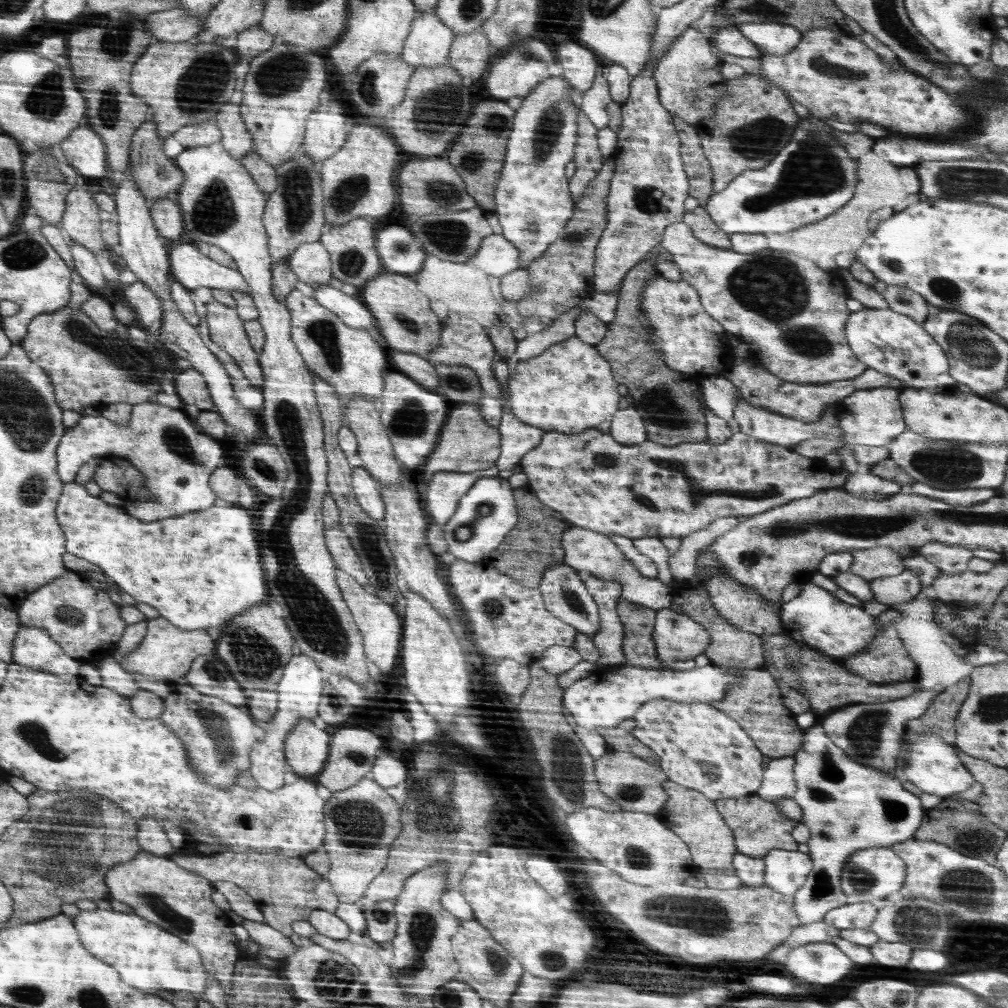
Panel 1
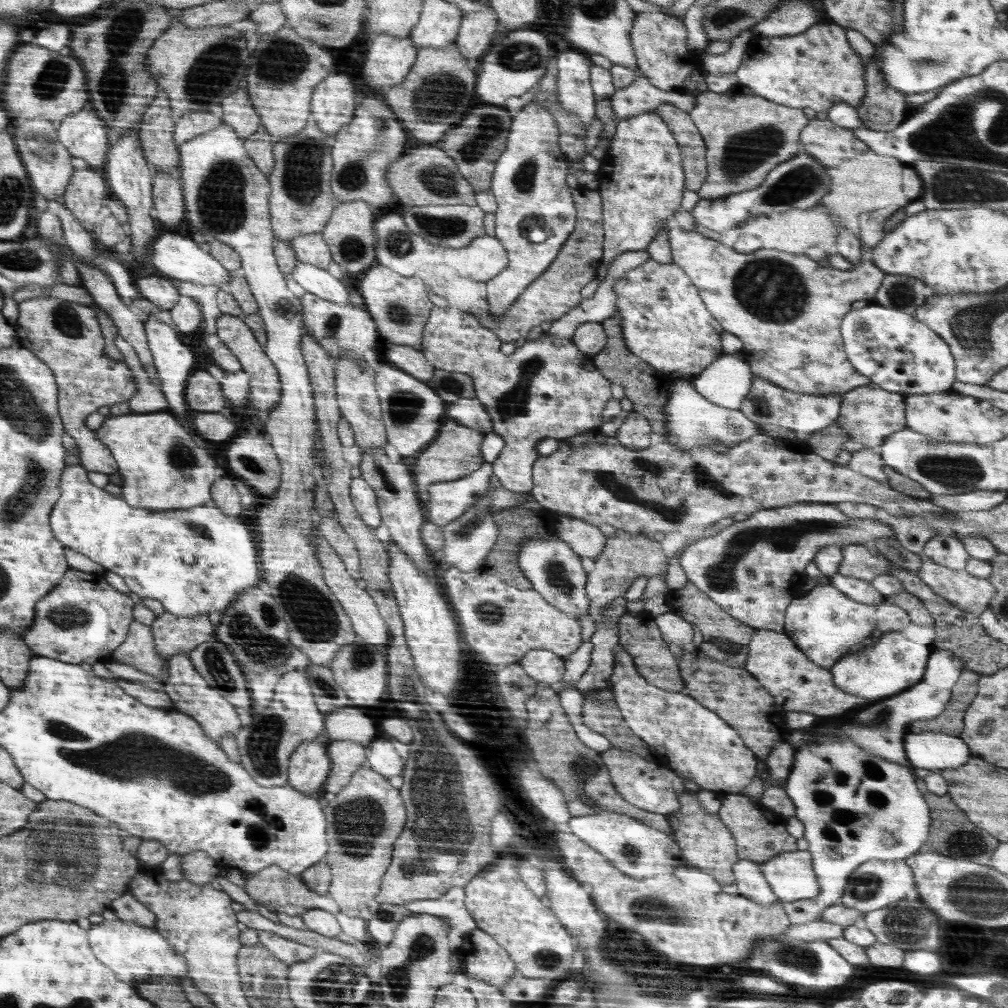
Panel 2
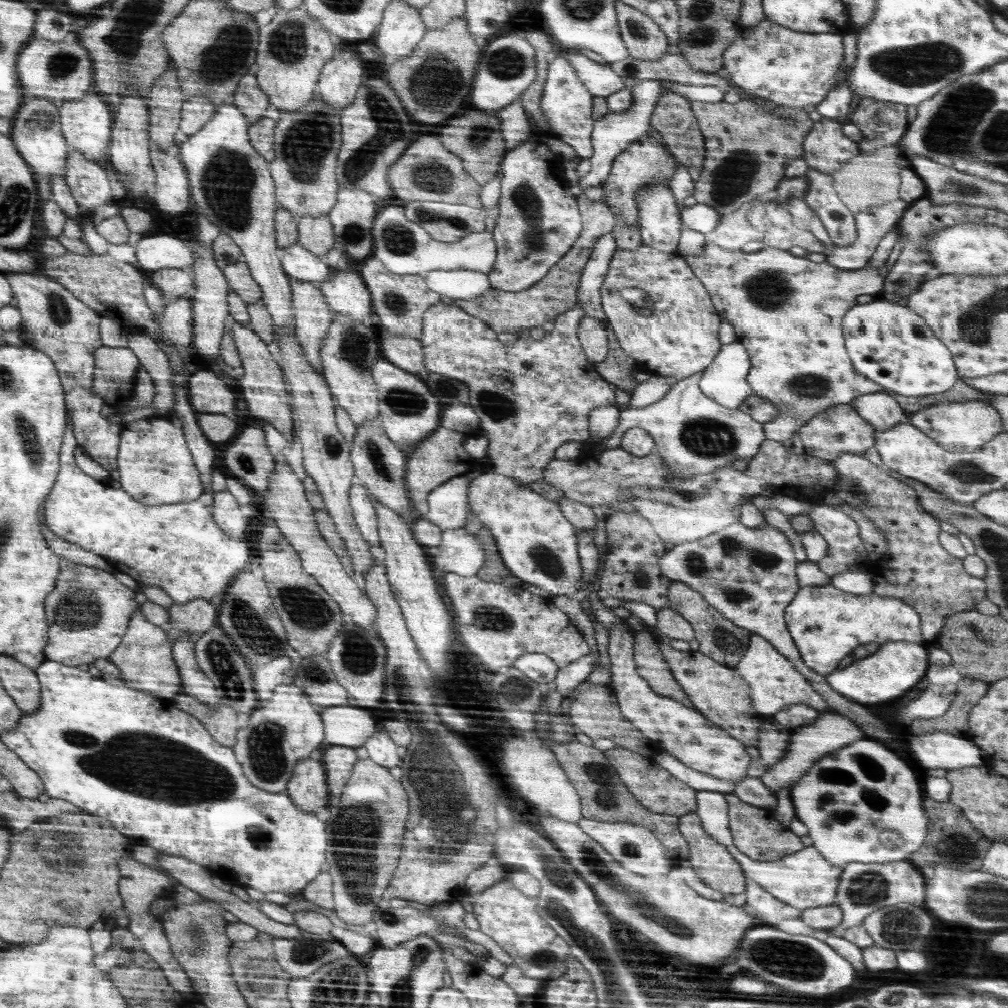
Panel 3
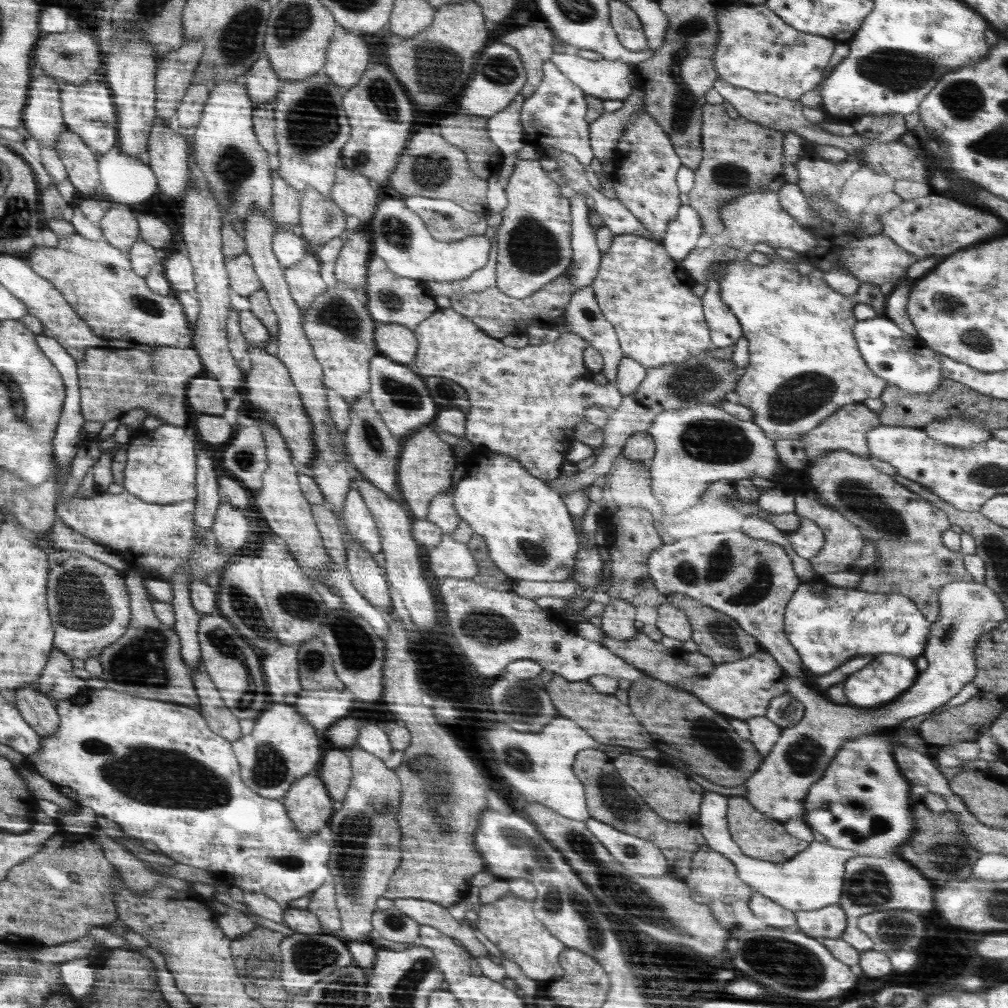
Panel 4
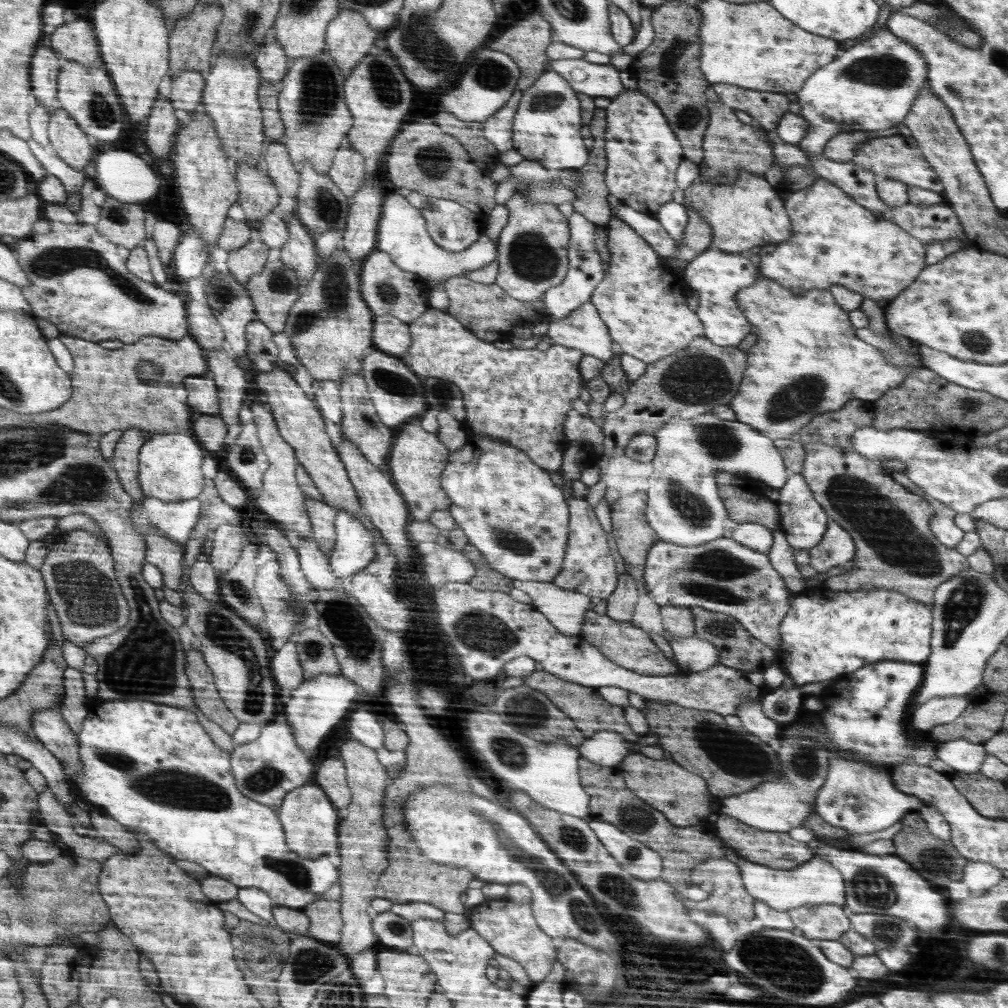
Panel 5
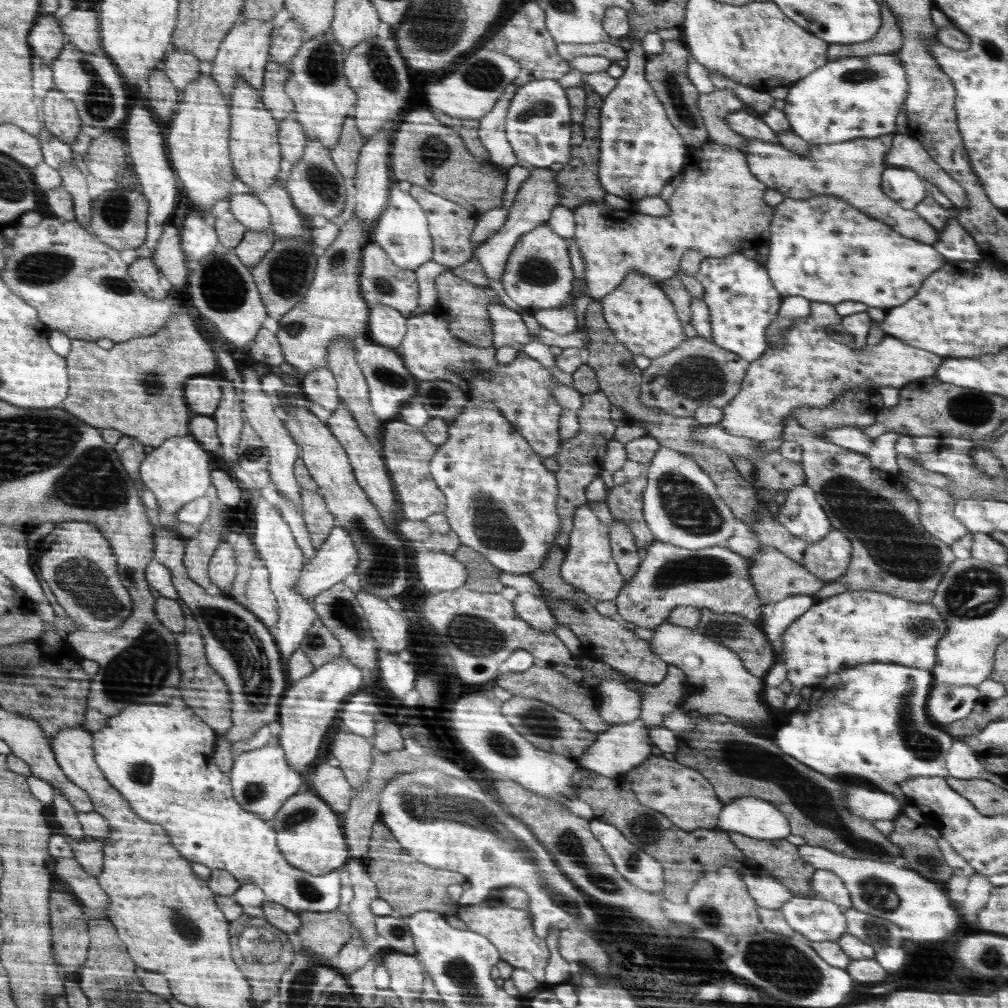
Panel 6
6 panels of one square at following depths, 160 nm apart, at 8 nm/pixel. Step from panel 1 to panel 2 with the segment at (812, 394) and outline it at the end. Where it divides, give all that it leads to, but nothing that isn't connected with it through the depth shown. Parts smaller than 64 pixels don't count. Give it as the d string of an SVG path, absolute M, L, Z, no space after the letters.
M753 376L748 395L740 403L740 411L757 426L772 424L782 427L788 433L795 435L797 440L808 440L810 434L830 427L839 417L840 394L832 396L812 396L812 394L798 394L793 390L783 389L773 382Z

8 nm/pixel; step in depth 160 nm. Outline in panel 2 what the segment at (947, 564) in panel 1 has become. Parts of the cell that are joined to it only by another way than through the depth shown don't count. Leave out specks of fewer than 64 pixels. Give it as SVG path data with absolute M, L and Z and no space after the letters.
M944 536L932 538L920 553L940 566L954 570L964 569L970 557L960 540Z

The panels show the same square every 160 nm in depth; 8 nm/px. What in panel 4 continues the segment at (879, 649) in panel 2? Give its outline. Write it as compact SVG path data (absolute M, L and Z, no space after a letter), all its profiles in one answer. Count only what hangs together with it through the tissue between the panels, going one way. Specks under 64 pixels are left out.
M879 654L862 670L858 670L844 680L844 694L850 706L876 709L888 705L902 696L917 680L920 674L916 668L915 659L909 659L899 654Z

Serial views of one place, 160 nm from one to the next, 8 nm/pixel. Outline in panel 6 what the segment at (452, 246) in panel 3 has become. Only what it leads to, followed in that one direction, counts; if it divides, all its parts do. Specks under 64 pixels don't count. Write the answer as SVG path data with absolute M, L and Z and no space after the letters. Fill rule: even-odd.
M536 167L531 172L531 175L519 186L514 206L511 207L512 210L509 211L501 229L498 229L490 238L487 238L487 241L477 246L473 256L475 256L487 277L499 280L499 283L501 283L511 248L516 244L520 235L530 232L536 226L540 226L540 223L546 223L550 218L551 211L558 205L559 198L559 188L555 181L555 173L555 168ZM396 184L394 194L390 194L390 206L386 206L377 224L372 228L372 242L385 250L385 253L393 259L394 263L402 268L417 270L427 262L432 261L433 240L427 225L427 216L421 208L421 204L416 202L408 192L402 192Z

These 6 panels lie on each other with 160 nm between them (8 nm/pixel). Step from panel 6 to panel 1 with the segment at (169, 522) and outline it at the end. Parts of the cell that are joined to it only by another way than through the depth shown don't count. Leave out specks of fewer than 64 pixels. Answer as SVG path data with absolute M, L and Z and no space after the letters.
M163 401L136 404L132 408L130 421L126 424L116 424L102 416L82 416L78 424L67 429L66 435L61 439L61 445L57 450L57 474L62 478L62 482L73 482L81 467L88 464L92 458L109 455L128 460L144 476L145 487L151 492L151 498L126 501L125 505L125 511L138 520L152 522L209 509L217 498L213 487L209 485L209 480L212 472L223 465L221 441L204 436L204 432L198 429L182 408L172 409L165 406Z

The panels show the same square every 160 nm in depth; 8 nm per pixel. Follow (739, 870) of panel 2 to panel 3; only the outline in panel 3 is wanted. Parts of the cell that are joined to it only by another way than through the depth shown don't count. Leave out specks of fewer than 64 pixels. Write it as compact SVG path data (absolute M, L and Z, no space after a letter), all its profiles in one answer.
M746 878L746 905L754 909L755 915L766 924L775 925L787 918L800 918L801 912L769 894L754 880Z

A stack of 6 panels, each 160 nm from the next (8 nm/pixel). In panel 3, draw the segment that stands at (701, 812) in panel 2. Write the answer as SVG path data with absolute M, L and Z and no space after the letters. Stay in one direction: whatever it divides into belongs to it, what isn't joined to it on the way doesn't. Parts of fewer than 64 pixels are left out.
M697 811L679 817L679 831L689 844L689 861L698 874L698 878L706 883L710 890L721 891L722 894L737 895L746 892L746 878L739 862L728 852L723 844L712 838L702 826Z

